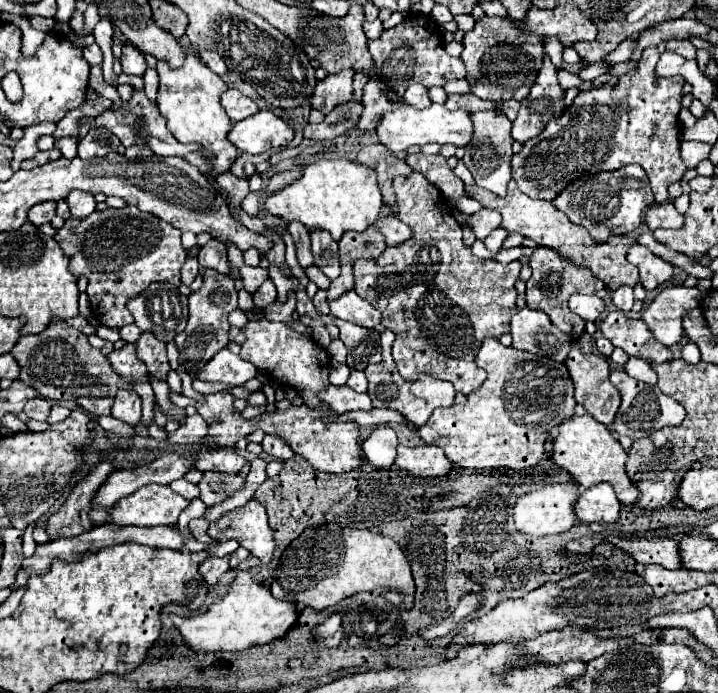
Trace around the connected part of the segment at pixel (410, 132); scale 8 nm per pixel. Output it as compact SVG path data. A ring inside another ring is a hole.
M402 103L398 109L388 111L380 117L376 125L376 135L382 145L386 145L392 153L406 151L412 145L426 145L426 143L454 143L458 147L466 145L472 137L472 121L468 111L448 111L444 105L432 103L428 109L412 109Z

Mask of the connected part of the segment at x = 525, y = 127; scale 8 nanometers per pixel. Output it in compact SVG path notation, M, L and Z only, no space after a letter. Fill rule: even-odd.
M544 57L538 79L528 97L522 101L518 117L512 123L512 139L526 143L528 139L540 135L552 117L560 117L564 111L564 89L558 83L558 71L554 69L550 57Z

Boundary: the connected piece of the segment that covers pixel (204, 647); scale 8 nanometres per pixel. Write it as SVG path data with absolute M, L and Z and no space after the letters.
M248 571L238 573L234 581L228 583L226 595L220 597L206 613L196 617L180 617L170 613L174 627L180 631L182 639L192 651L242 651L252 645L270 643L272 639L282 637L298 619L294 603L278 601L272 597L270 589L256 583Z

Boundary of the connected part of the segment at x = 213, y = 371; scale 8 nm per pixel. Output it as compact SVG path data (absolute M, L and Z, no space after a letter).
M228 347L220 349L204 367L198 371L200 381L218 381L226 385L244 385L248 379L256 377L256 367L238 355L234 355Z

